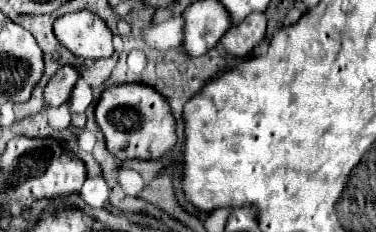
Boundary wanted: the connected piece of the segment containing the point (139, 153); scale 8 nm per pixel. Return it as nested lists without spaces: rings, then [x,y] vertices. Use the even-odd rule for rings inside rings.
[[[119,84],[103,90],[95,106],[95,122],[105,136],[107,150],[119,158],[155,160],[175,146],[175,120],[169,112],[169,104],[159,92],[145,84]]]

